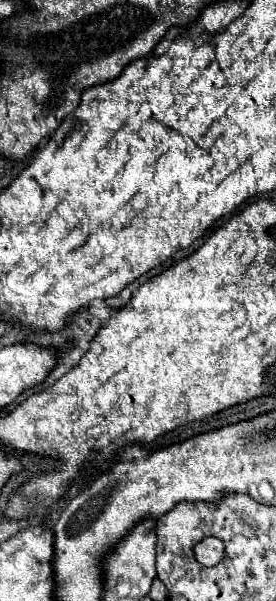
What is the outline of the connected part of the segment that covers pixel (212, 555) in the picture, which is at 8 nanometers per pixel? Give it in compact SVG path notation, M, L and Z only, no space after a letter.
M205 538L193 546L195 560L207 568L213 568L215 564L219 564L219 560L223 558L223 552L225 552L224 544L217 538Z

